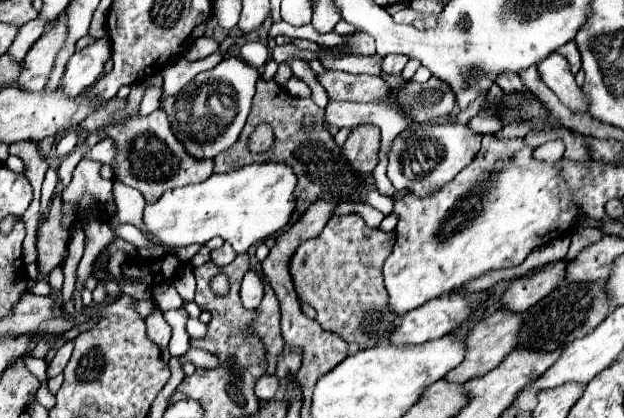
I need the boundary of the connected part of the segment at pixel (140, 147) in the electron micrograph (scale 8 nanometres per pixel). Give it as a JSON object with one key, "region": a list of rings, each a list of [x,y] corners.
{"region":[[[112,97],[104,109],[98,109],[80,123],[80,133],[86,137],[90,131],[96,129],[106,131],[106,137],[110,137],[116,145],[114,177],[124,185],[138,189],[144,195],[146,203],[158,201],[166,189],[200,183],[212,175],[214,161],[196,161],[194,157],[190,157],[180,145],[180,141],[176,141],[170,123],[166,119],[166,113],[162,109],[150,113],[148,117],[140,117],[138,113],[134,113],[128,119],[116,123],[114,119],[116,113],[124,109],[126,109],[126,99]]]}

